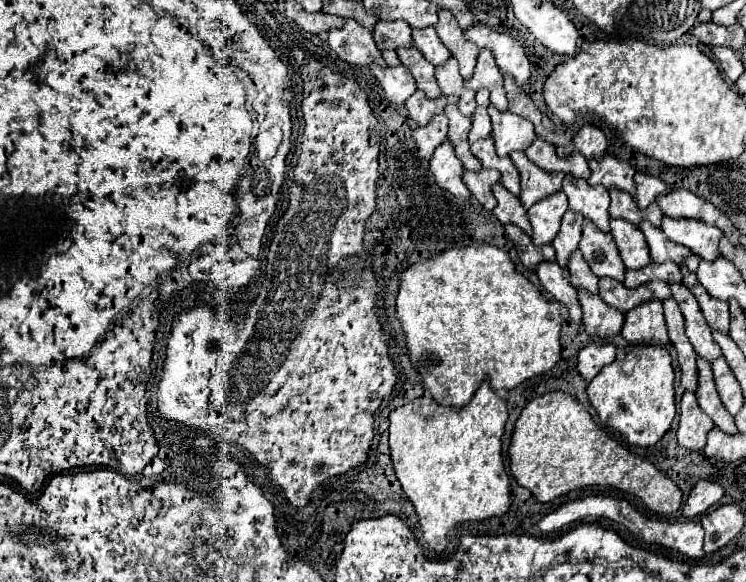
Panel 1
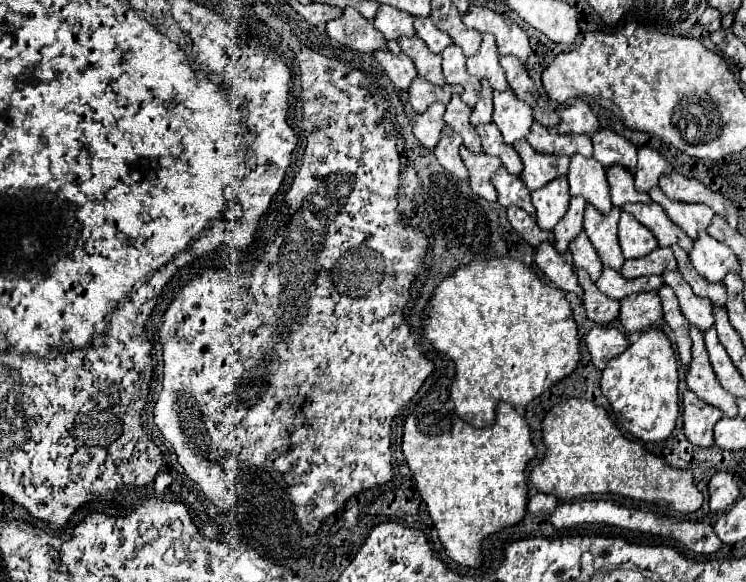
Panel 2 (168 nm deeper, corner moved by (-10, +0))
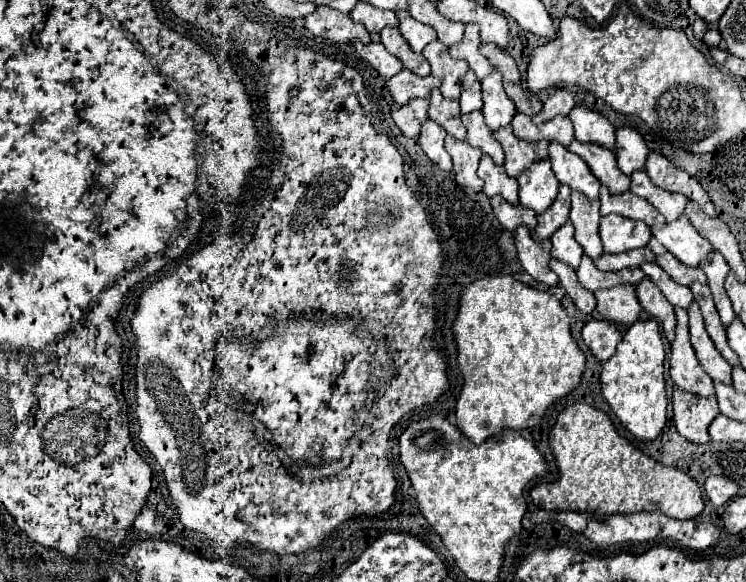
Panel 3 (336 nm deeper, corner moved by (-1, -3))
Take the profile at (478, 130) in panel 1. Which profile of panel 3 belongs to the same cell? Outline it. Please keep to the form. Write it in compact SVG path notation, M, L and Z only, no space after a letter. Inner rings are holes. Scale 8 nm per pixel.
M468 71L462 79L462 89L460 89L460 111L470 113L474 109L482 109L482 93L480 93L480 81L472 71Z

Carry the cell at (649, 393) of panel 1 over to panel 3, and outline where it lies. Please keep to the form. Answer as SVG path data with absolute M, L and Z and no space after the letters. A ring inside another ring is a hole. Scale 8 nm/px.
M656 319L636 321L630 325L616 353L604 363L600 381L602 395L610 403L622 425L638 439L656 439L666 425L666 391L664 391L664 345Z

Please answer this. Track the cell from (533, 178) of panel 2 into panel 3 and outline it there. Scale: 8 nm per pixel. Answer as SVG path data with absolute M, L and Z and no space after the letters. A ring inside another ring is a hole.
M498 127L498 131L494 131L496 141L502 145L504 149L504 169L510 177L518 177L520 171L524 171L526 167L530 167L530 163L538 161L538 159L546 159L546 147L548 141L524 141L518 139L512 133L512 127Z

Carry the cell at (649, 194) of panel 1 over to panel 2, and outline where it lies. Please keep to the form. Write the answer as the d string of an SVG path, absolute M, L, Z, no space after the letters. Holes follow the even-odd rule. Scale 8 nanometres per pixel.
M639 148L639 162L637 162L637 174L635 174L635 190L637 192L649 192L657 186L659 178L665 174L671 174L673 168L665 162L665 158L651 148Z

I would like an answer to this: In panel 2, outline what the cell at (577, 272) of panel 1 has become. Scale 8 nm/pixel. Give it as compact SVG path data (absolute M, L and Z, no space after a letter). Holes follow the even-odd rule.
M581 232L581 234L571 242L569 252L573 254L573 264L575 264L577 268L587 270L589 276L591 276L591 280L597 282L597 278L599 278L601 272L603 272L603 264L601 264L601 260L599 260L599 256L597 256L593 244L587 240L587 234L585 234L585 232Z

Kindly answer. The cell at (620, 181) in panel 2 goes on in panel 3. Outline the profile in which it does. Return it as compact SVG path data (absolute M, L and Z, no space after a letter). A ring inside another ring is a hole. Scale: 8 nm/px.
M574 139L568 149L588 163L592 173L612 191L612 195L628 191L630 177L618 169L616 155L612 151L606 151L606 147L598 143L580 143L578 139Z

